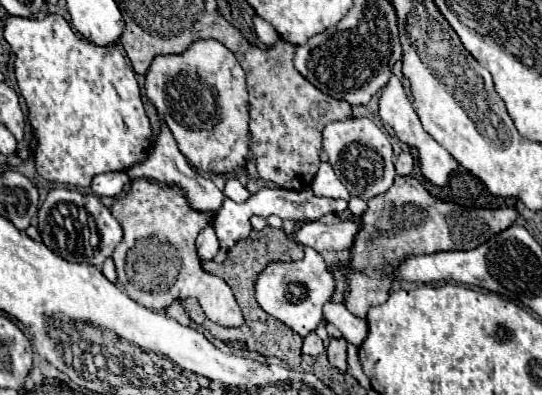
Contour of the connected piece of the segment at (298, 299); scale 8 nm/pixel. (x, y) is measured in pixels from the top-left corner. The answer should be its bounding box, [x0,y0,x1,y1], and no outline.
[255,248,335,336]

